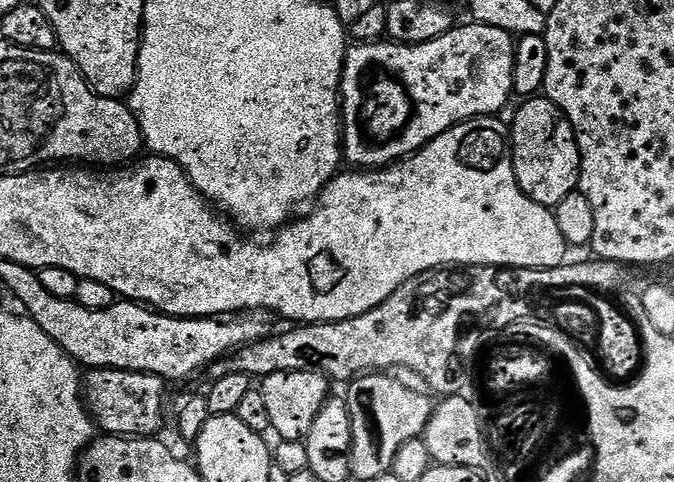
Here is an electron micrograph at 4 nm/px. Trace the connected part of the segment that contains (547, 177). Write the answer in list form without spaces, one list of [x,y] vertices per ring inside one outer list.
[[[528,98],[523,101],[520,113],[516,116],[516,128],[511,129],[512,164],[516,168],[516,180],[521,190],[532,200],[544,205],[547,200],[560,204],[566,194],[577,191],[580,182],[580,147],[576,141],[576,131],[572,123],[561,112],[554,101],[547,98]]]

